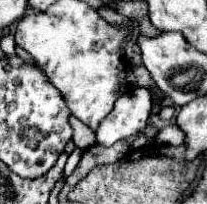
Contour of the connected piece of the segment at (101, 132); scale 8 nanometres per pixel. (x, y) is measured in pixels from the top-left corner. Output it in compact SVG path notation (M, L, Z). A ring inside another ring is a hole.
M135 87L131 93L125 93L117 99L115 109L107 115L97 129L97 143L111 147L117 141L139 135L149 119L151 111L151 93L143 87Z

